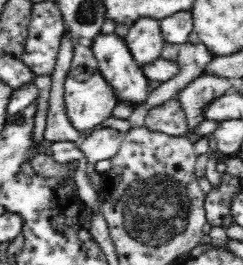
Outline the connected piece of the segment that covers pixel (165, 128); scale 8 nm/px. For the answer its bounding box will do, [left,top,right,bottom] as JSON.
[143,99,188,136]

